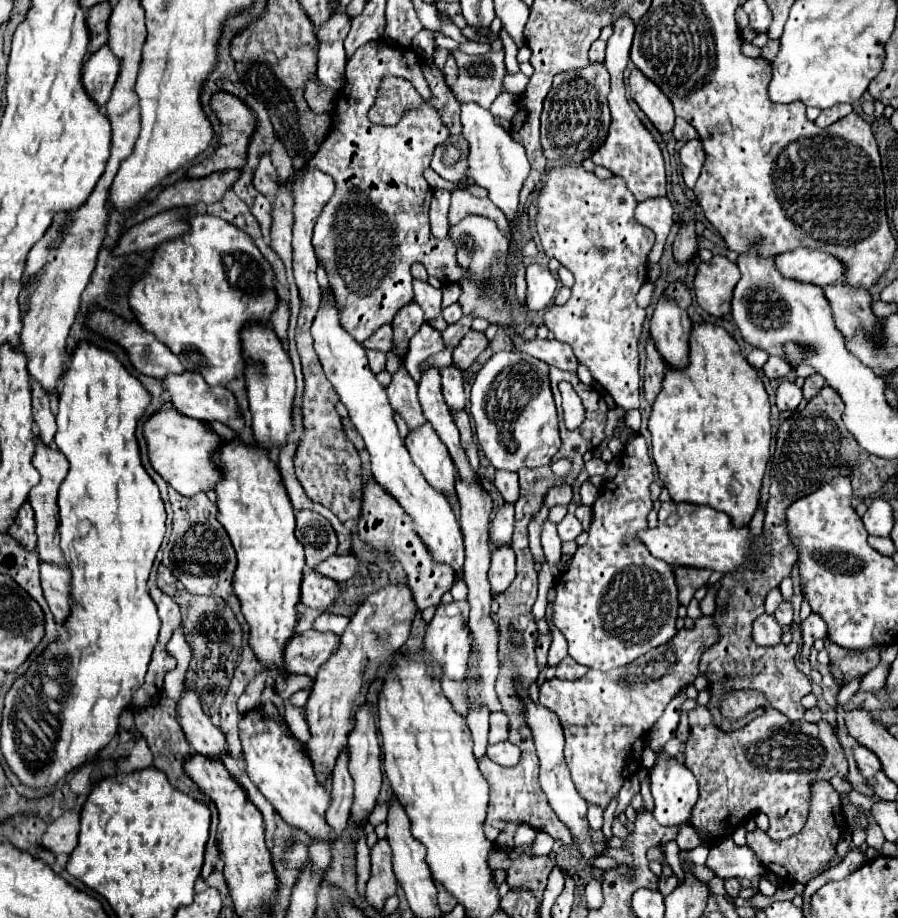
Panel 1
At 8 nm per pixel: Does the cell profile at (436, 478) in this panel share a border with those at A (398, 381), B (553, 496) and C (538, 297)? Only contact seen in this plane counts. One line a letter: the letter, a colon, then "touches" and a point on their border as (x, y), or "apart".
A: touches (418, 427)
B: apart
C: apart

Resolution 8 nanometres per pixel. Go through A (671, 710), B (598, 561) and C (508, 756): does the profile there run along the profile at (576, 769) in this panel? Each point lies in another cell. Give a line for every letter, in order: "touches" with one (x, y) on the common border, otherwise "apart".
A: touches (666, 706)
B: touches (637, 658)
C: apart

